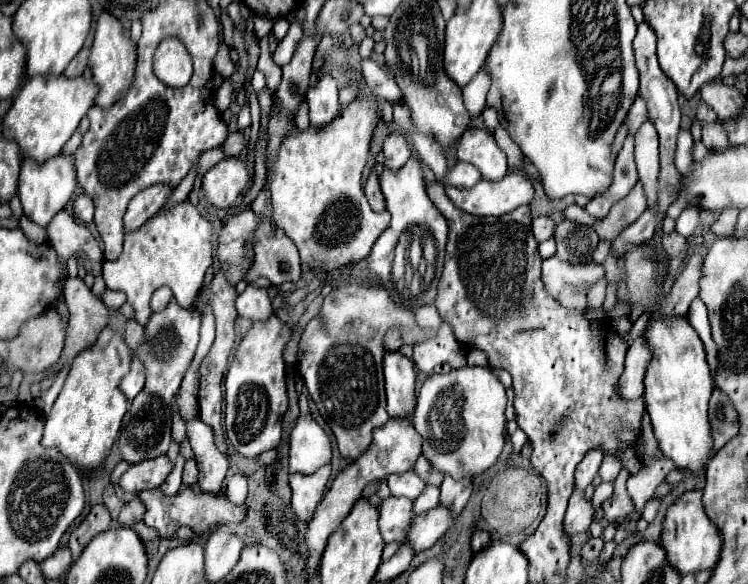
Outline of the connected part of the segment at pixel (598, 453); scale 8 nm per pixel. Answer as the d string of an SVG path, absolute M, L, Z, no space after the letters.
M591 449L583 461L577 465L577 471L575 471L575 487L579 491L585 491L585 487L593 481L593 477L597 475L597 469L601 465L601 459L603 459L603 451L601 449Z

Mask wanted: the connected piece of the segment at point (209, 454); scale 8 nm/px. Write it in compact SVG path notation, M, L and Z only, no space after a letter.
M187 435L199 465L199 487L205 493L217 493L227 475L227 457L217 449L215 435Z

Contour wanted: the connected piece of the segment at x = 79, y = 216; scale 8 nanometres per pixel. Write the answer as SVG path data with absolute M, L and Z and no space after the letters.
M85 193L79 195L73 203L73 215L83 225L91 223L93 221L93 201L91 201L91 197L87 197Z

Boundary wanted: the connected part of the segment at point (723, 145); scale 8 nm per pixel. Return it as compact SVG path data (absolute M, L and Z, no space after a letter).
M721 121L703 127L703 145L711 153L723 153L723 151L731 149L731 145L725 141L725 135L723 135L723 129L721 129Z

